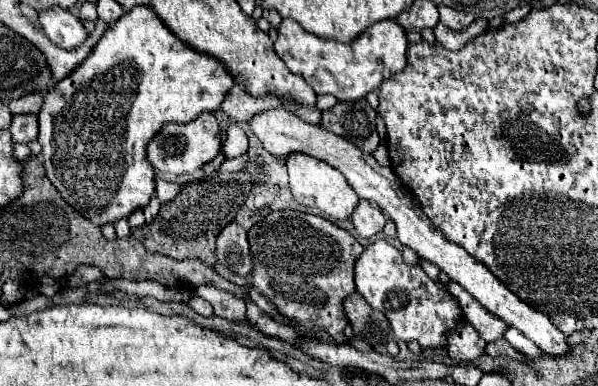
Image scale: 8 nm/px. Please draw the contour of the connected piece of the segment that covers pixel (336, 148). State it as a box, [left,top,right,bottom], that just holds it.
[249,107,569,357]

